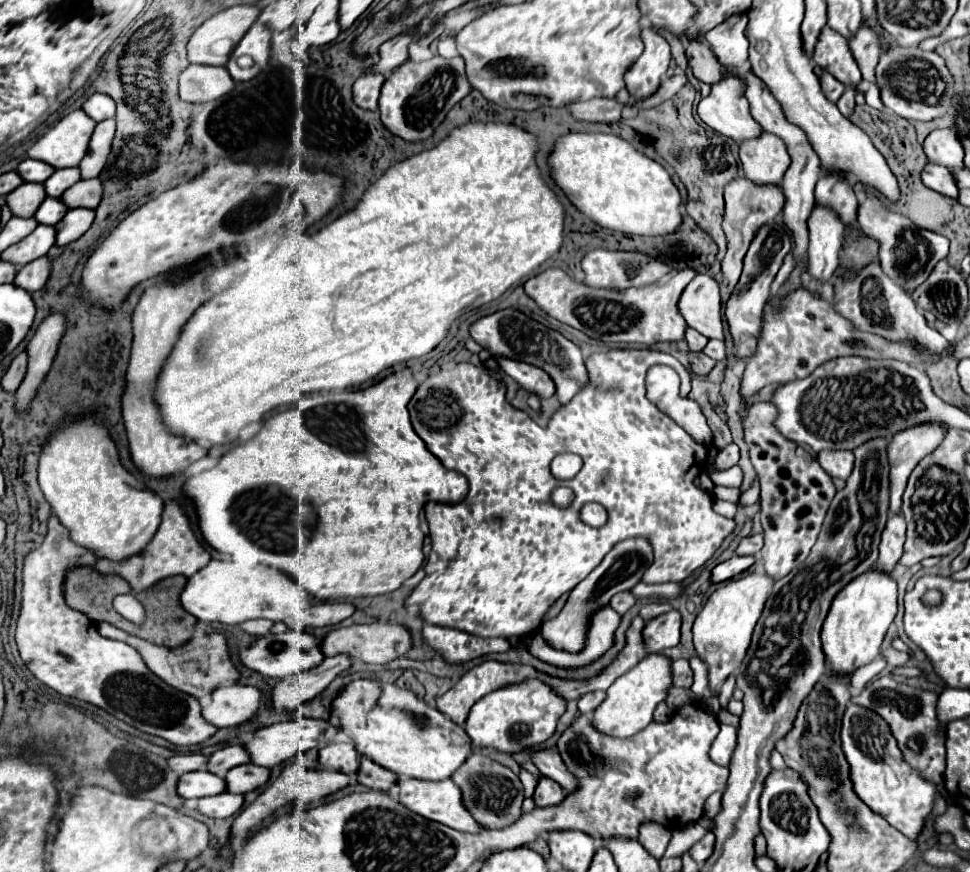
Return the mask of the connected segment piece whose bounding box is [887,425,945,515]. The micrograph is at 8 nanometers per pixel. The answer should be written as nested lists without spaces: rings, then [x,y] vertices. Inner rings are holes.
[[[925,425],[901,431],[889,441],[889,510],[892,514],[901,513],[901,497],[911,471],[925,455],[935,451],[943,439],[943,433],[945,429],[941,425]]]

